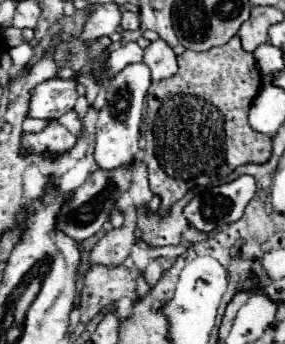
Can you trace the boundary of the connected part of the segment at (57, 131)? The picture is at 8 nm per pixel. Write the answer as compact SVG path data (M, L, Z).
M48 120L46 128L40 132L24 132L20 140L20 156L26 154L46 154L46 158L56 158L74 148L76 136L70 134L58 120Z

